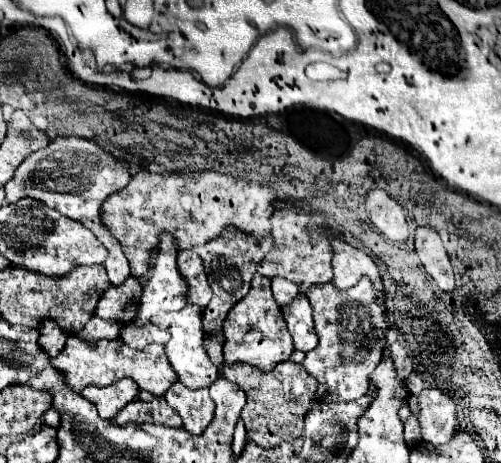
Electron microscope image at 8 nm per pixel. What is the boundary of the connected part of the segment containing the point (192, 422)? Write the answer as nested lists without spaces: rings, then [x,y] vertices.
[[[175,382],[165,392],[165,400],[183,418],[183,428],[193,436],[201,434],[213,418],[215,402],[211,400],[207,388],[189,390],[181,382]]]

